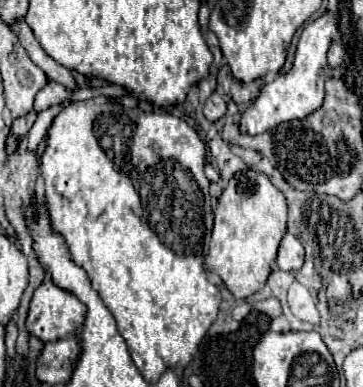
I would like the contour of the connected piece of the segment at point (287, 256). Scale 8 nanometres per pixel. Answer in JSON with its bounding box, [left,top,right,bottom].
[277,233,305,271]

